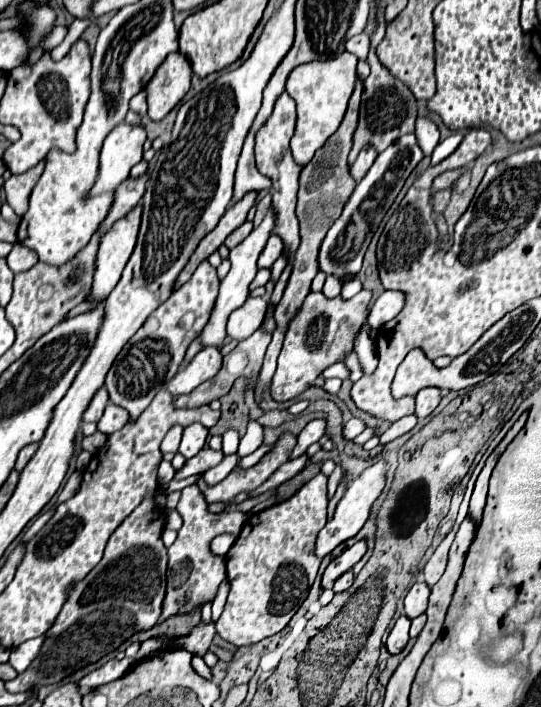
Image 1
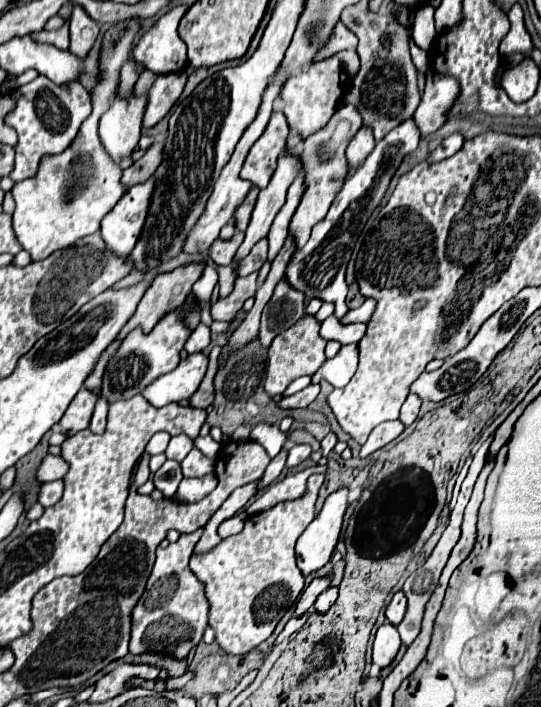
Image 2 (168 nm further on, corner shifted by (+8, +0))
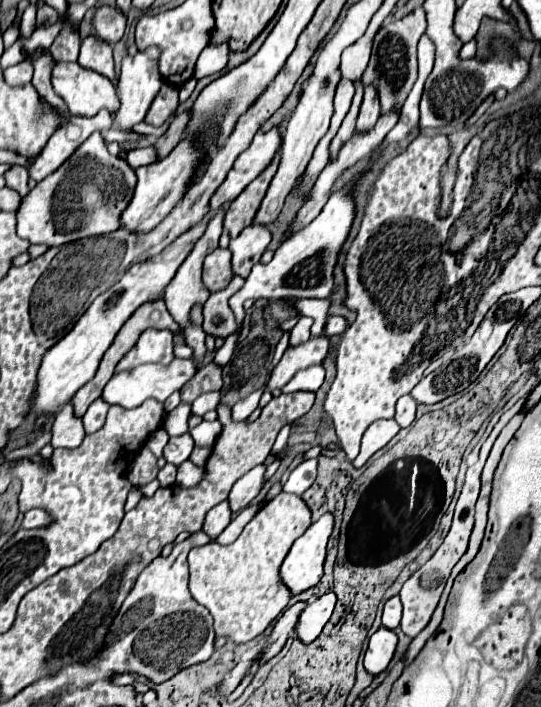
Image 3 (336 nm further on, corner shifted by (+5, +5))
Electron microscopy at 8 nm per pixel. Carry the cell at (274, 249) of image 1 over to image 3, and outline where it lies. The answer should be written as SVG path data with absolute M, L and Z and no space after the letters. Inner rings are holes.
M246 227L236 239L230 241L232 271L234 275L246 277L250 269L260 261L262 253L270 243L270 231L266 227Z

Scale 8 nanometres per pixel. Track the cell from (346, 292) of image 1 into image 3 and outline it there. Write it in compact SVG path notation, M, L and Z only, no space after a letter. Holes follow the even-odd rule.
M301 317L298 323L290 332L289 346L302 344L310 338L310 328L313 319L309 317Z

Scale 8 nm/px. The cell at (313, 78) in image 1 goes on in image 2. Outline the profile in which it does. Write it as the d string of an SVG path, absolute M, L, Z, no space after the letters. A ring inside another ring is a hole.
M337 56L311 64L305 72L291 76L281 88L281 100L285 104L283 114L291 130L299 132L303 138L321 130L327 124L327 120L333 116L337 104L343 100L347 90L349 90L349 74L345 72Z

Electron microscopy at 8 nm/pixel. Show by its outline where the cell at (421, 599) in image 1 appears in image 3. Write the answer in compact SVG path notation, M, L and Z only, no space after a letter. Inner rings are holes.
M398 595L390 597L384 605L384 613L382 613L382 625L388 629L396 629L400 625L402 619L402 601Z

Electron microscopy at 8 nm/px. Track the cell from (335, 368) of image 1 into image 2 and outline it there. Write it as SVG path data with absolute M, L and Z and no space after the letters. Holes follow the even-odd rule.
M302 376L294 380L282 394L283 397L293 395L311 384L311 376Z

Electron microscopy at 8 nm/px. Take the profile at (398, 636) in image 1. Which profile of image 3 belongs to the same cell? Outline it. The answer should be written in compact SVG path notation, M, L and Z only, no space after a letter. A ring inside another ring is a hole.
M380 627L372 637L370 637L370 643L368 643L368 651L364 655L364 667L368 673L372 675L378 675L382 673L388 663L392 661L394 657L394 651L396 651L396 643L398 643L398 637L392 629L386 629L386 627Z

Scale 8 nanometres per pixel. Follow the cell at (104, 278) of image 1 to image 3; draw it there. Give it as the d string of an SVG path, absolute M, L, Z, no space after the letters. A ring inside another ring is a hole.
M182 139L166 159L138 167L136 169L138 183L134 189L134 197L128 203L128 207L120 213L120 227L132 233L152 231L172 211L172 207L184 197L186 179L190 179L190 171L194 171L194 159L202 155L202 147L206 147L206 139L202 139L202 143L186 143L186 139Z

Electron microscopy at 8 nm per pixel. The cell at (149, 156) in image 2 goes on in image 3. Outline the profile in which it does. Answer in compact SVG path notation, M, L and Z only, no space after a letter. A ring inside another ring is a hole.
M186 111L180 113L180 115L176 115L176 117L172 119L168 131L154 141L154 149L156 149L158 159L164 159L164 157L178 145L178 141L182 139L182 131L184 131L184 127L186 127L186 119L190 119L190 115L186 115Z

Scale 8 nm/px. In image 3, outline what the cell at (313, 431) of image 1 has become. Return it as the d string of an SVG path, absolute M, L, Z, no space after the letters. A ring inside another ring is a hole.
M258 465L252 471L248 471L242 479L238 479L238 483L234 483L228 497L234 513L244 509L260 493L260 489L264 487L264 473L266 473L266 465Z

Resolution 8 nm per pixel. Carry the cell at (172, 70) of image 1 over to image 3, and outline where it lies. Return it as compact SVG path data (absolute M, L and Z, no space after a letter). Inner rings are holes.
M164 83L144 121L154 127L160 127L176 111L176 107L178 107L178 87L172 83Z

